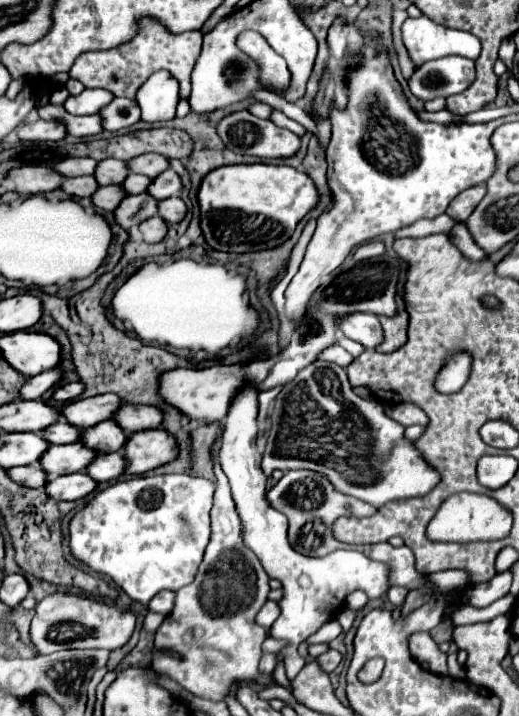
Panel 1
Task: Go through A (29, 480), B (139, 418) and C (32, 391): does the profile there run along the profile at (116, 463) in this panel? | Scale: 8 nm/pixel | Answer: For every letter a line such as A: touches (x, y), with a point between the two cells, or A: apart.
A: apart
B: apart
C: apart

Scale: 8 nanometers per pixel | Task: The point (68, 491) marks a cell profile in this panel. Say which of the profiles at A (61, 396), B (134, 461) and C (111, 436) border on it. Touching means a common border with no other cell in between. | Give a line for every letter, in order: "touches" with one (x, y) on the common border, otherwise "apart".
A: apart
B: apart
C: apart

